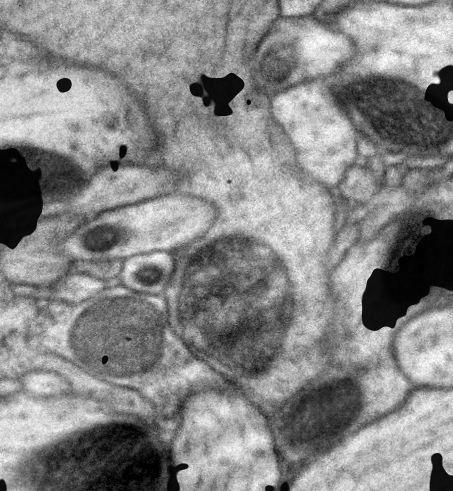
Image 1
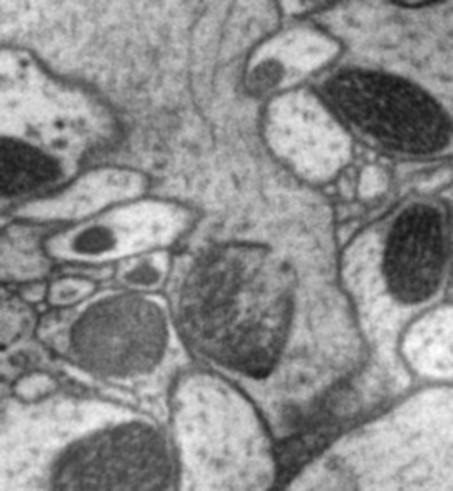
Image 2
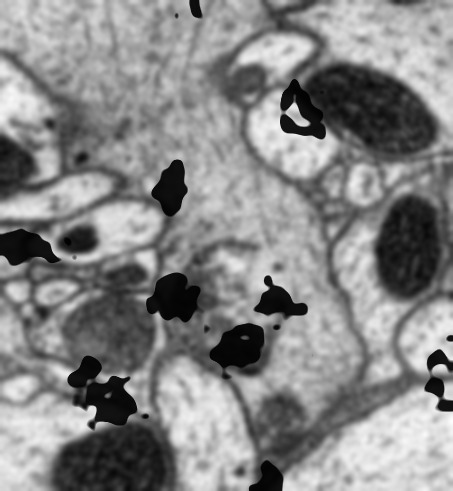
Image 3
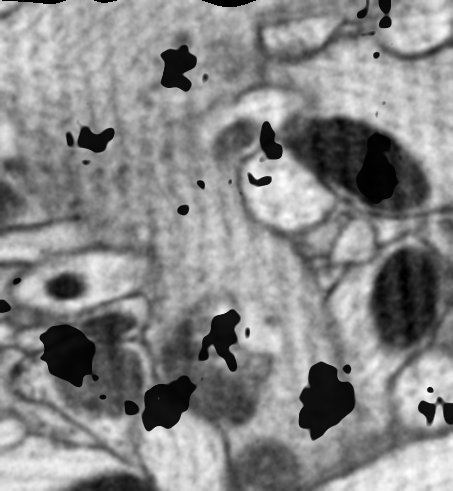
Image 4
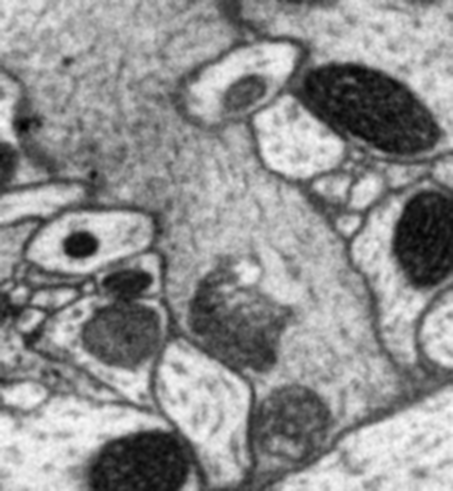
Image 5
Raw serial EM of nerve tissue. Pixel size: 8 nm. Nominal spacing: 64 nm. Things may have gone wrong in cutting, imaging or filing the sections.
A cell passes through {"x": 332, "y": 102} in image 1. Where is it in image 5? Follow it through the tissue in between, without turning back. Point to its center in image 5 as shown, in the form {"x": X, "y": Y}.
{"x": 291, "y": 141}

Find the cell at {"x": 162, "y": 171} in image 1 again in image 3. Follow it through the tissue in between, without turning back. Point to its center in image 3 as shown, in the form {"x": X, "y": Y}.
{"x": 70, "y": 195}

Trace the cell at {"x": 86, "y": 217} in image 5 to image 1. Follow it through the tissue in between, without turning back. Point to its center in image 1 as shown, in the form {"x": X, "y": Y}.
{"x": 169, "y": 223}

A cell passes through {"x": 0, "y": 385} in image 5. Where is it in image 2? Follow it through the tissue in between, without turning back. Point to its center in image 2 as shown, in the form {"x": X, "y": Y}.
{"x": 32, "y": 387}

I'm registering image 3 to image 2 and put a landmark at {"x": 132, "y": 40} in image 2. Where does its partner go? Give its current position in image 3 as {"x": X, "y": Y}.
{"x": 121, "y": 39}

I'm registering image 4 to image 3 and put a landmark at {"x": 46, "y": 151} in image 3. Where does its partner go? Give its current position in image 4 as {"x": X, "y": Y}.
{"x": 41, "y": 194}

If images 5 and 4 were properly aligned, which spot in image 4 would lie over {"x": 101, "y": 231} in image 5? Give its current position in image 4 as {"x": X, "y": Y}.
{"x": 82, "y": 275}

